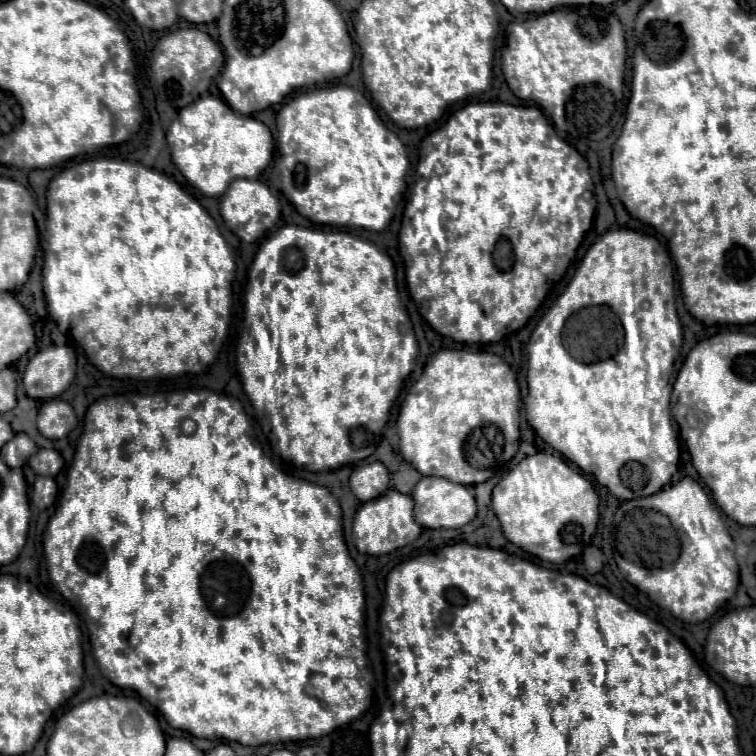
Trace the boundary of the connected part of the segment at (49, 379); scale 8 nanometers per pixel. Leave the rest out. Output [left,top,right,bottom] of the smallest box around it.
[22,347,76,401]

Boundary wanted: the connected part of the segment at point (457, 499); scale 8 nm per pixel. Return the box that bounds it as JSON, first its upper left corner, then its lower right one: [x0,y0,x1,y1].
[412,477,476,529]

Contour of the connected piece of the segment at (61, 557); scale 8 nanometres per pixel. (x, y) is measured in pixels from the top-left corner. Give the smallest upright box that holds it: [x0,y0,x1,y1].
[44,389,374,747]

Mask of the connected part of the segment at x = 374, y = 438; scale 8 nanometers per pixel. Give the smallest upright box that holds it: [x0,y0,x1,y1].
[236,225,418,471]

